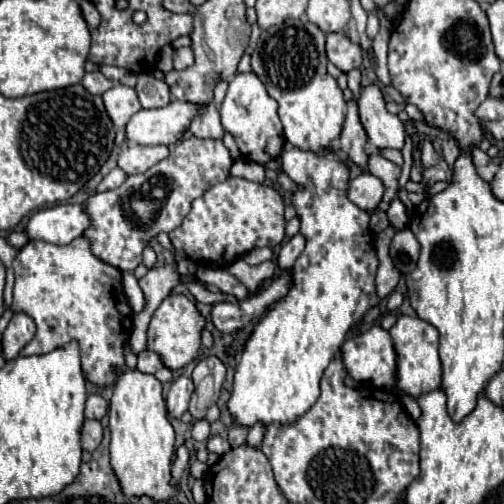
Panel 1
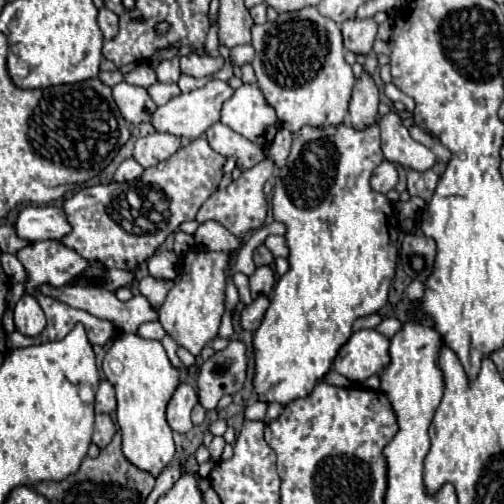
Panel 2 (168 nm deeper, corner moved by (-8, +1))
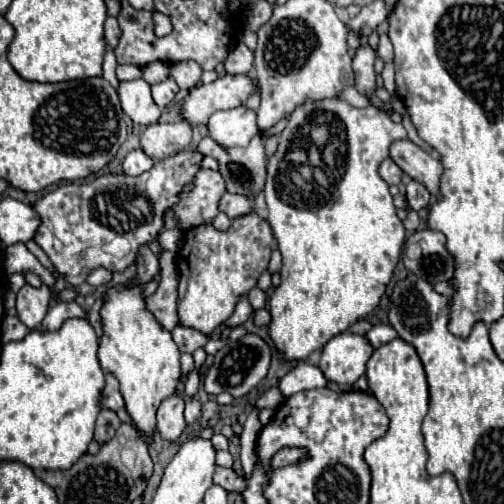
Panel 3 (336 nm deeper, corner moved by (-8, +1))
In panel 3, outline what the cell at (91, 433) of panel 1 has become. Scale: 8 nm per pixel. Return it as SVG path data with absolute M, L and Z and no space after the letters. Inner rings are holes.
M100 410L98 420L96 420L96 432L94 432L94 440L98 444L106 444L108 440L112 440L112 436L116 434L120 426L120 420L116 416L116 412L112 410Z

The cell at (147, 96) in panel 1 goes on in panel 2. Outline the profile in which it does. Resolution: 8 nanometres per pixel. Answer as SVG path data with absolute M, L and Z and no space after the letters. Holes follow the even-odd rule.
M156 82L156 84L152 84L148 88L148 94L150 94L150 98L154 100L156 106L162 106L170 98L178 96L180 94L180 88L178 88L178 84L162 84L162 82Z

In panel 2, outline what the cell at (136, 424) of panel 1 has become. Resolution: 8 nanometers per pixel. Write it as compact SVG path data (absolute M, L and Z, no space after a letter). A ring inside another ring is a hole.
M120 332L104 356L102 370L116 390L122 452L138 468L158 476L174 456L172 430L166 422L166 404L180 384L180 370L172 366L160 340Z

